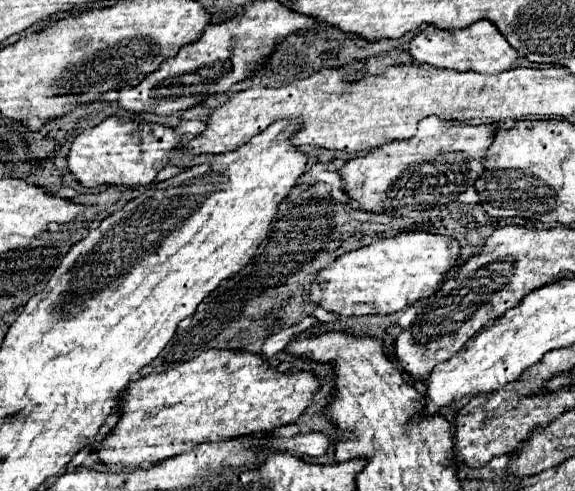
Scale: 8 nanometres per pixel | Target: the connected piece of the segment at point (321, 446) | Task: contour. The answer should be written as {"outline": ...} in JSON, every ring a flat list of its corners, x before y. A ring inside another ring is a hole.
{"outline":[[314,432,314,434,300,434,300,454,306,456,322,456,326,454,330,442,328,436,322,432]]}

